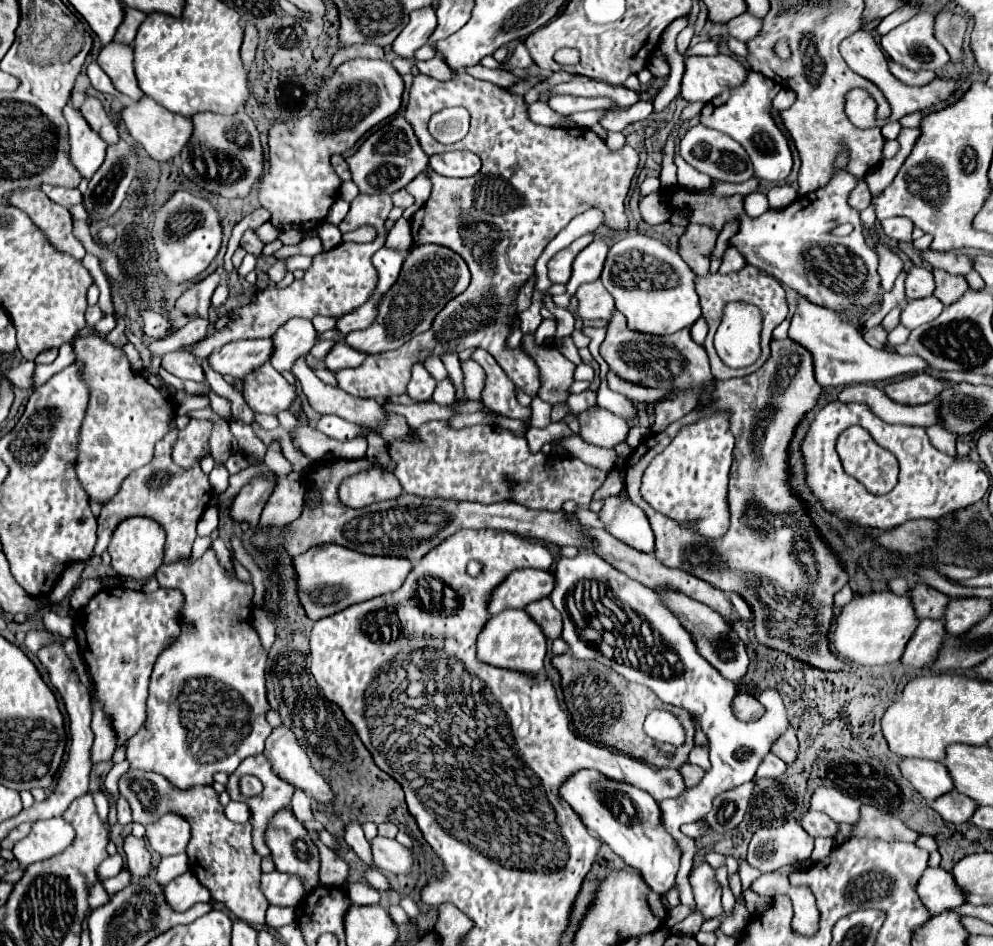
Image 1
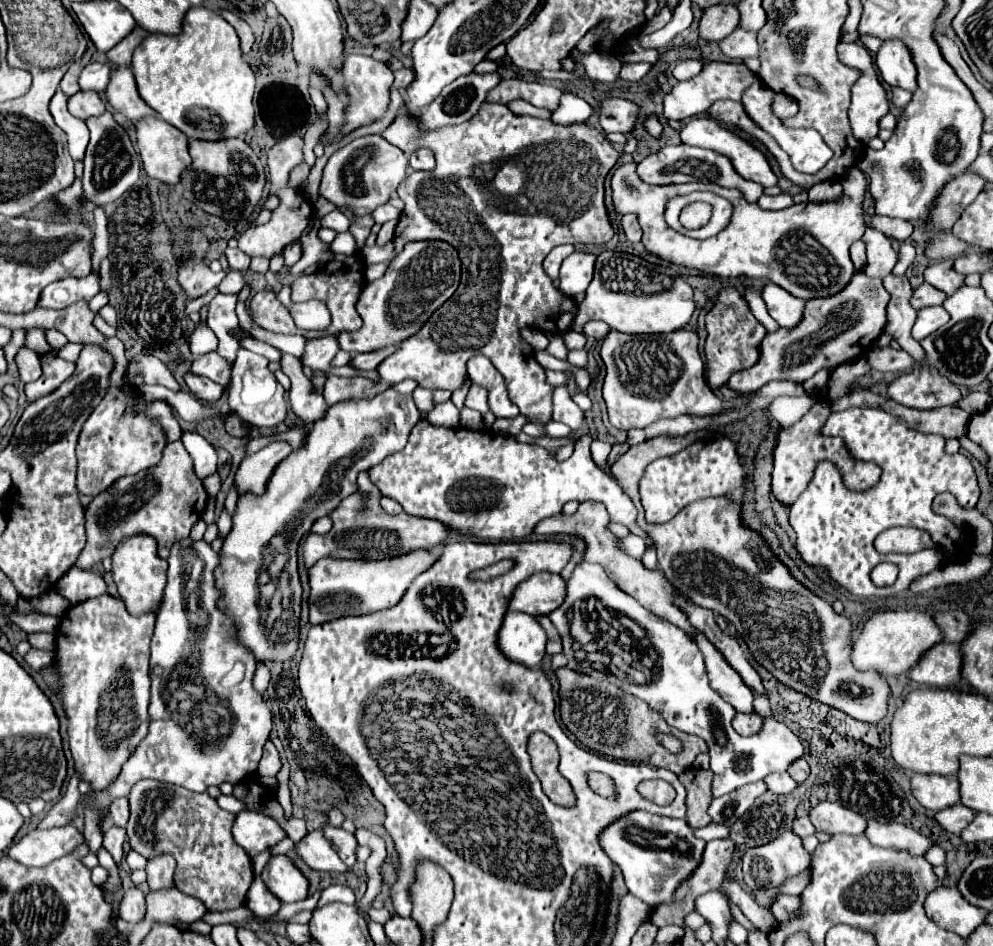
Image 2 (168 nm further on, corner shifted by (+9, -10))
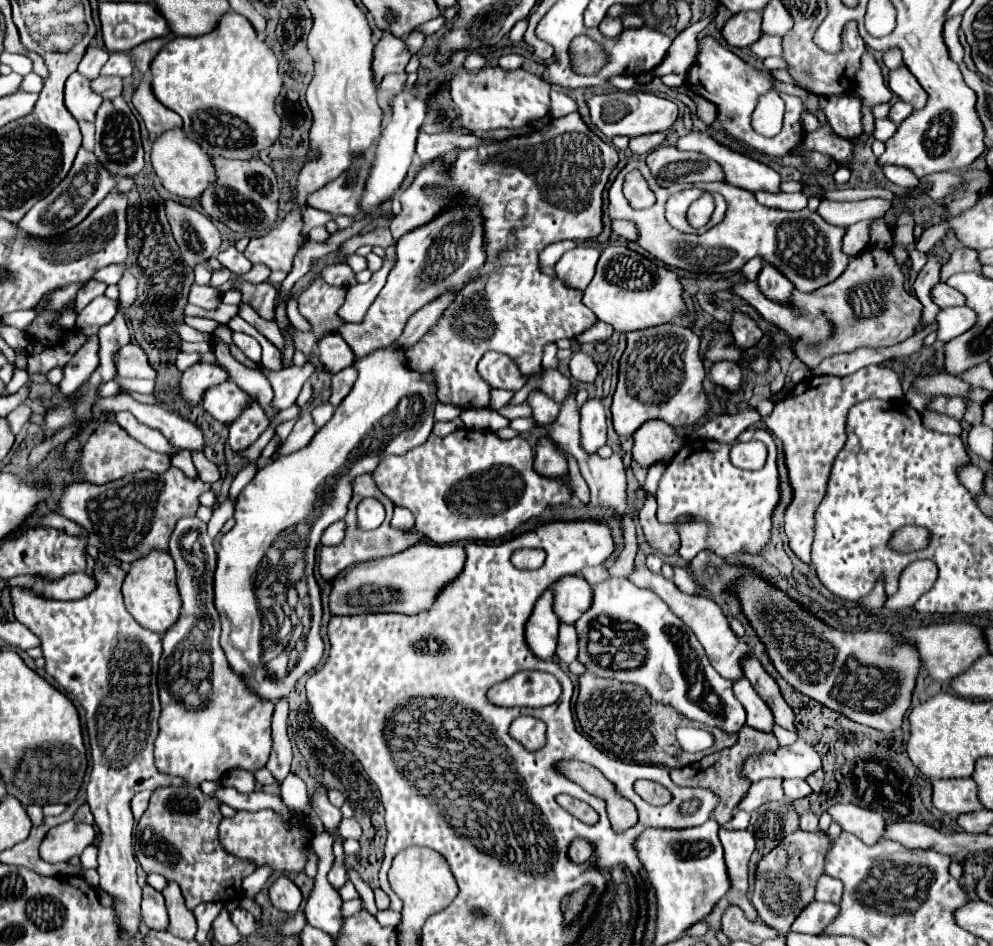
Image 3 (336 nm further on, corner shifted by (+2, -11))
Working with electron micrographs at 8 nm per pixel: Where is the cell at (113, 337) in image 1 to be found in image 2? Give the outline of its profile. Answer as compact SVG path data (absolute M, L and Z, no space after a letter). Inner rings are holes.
M103 207L94 208L94 225L95 234L92 240L92 274L94 274L100 280L100 262L103 258L106 258L109 254L108 239L108 221Z

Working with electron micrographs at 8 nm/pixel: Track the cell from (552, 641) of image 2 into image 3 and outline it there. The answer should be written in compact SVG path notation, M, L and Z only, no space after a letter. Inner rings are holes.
M564 624L560 626L556 656L564 664L570 664L578 658L578 634L574 626L564 626Z

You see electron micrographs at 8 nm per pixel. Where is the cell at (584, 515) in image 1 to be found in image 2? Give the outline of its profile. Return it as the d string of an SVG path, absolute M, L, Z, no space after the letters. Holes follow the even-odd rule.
M631 533L631 535L619 539L619 547L621 547L627 555L639 559L639 557L643 555L643 551L645 551L645 541L643 541L641 537L637 537L637 535Z

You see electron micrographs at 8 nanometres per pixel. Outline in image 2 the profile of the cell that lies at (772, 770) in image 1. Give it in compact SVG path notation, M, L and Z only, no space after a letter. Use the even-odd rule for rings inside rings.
M771 773L763 781L765 781L767 789L773 791L773 793L777 793L777 795L791 793L797 787L797 783L789 777L789 773Z

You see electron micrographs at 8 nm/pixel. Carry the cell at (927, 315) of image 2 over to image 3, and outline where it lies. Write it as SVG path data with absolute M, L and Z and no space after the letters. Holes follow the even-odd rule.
M968 306L958 308L944 308L938 314L938 340L950 342L952 338L962 336L976 324L976 312Z

